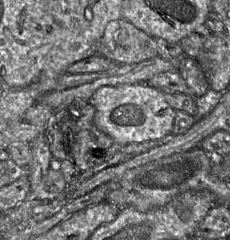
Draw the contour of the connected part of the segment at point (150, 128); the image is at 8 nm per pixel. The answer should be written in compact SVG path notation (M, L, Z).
M148 83L100 87L88 103L96 109L95 126L121 146L158 140L172 134L176 110L167 103L162 90Z

